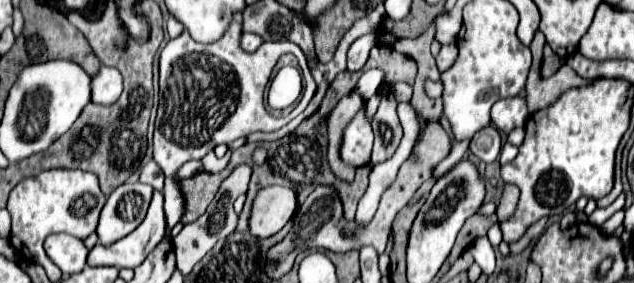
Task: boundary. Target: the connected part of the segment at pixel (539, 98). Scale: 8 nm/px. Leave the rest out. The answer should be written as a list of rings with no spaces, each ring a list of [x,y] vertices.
[[[538,32],[530,46],[532,66],[530,66],[528,82],[526,82],[526,102],[528,102],[530,112],[536,112],[536,110],[552,104],[552,100],[556,100],[568,88],[580,87],[592,82],[592,80],[580,78],[569,65],[567,68],[563,68],[563,79],[562,76],[552,76],[552,78],[544,80],[541,76],[541,65],[545,43],[545,36]]]

